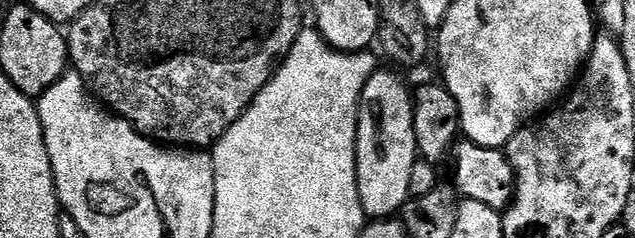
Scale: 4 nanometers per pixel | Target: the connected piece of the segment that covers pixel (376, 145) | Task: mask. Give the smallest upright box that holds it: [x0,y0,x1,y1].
[357,70,419,221]

